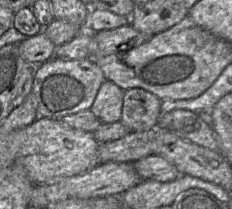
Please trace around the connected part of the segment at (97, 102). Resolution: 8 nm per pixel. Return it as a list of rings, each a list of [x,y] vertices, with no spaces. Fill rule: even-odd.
[[[104,80],[90,110],[102,123],[121,119],[124,90],[110,80]]]

